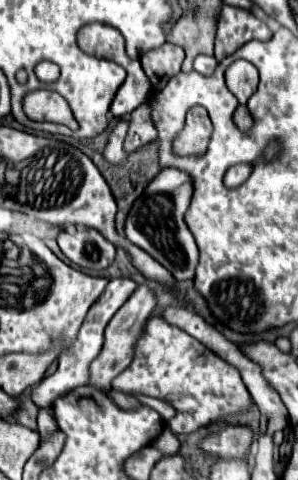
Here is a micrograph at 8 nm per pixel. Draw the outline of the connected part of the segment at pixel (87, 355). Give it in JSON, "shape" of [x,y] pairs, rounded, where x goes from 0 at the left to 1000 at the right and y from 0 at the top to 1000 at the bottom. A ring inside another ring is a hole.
{"shape":[[[372,581],[352,598],[352,606],[339,610],[339,619],[305,635],[299,652],[289,654],[282,663],[272,685],[265,685],[265,698],[258,698],[258,715],[238,719],[232,727],[218,727],[205,740],[198,740],[198,765],[191,773],[171,781],[171,785],[151,785],[117,810],[111,810],[111,831],[124,844],[138,848],[158,848],[171,844],[191,827],[245,815],[252,806],[272,806],[272,802],[292,802],[299,794],[299,760],[305,752],[332,740],[339,723],[346,723],[346,685],[352,677],[366,673],[366,665],[379,660],[386,648],[419,631],[419,623],[440,619],[453,602],[453,585],[440,581]],[[399,623],[399,627],[386,627]]]}

